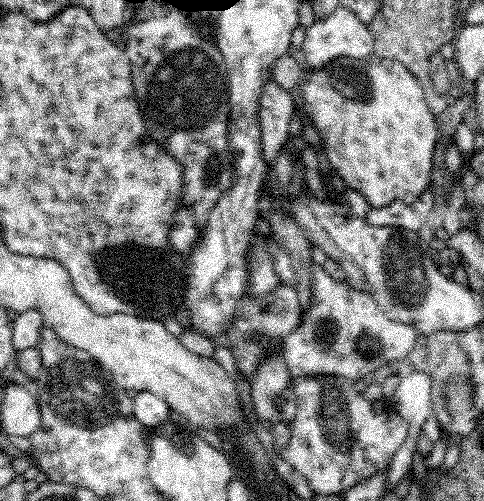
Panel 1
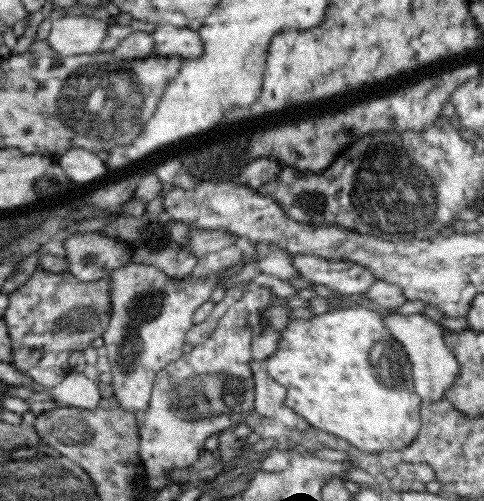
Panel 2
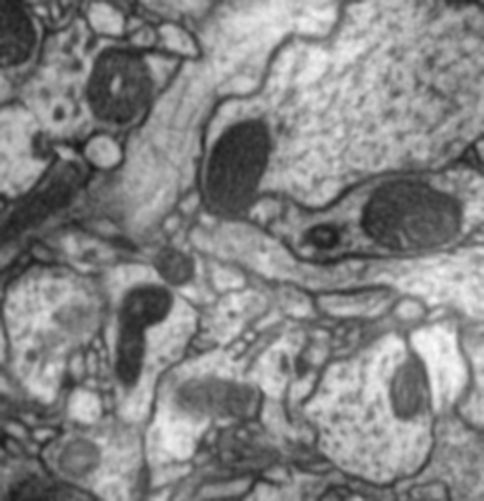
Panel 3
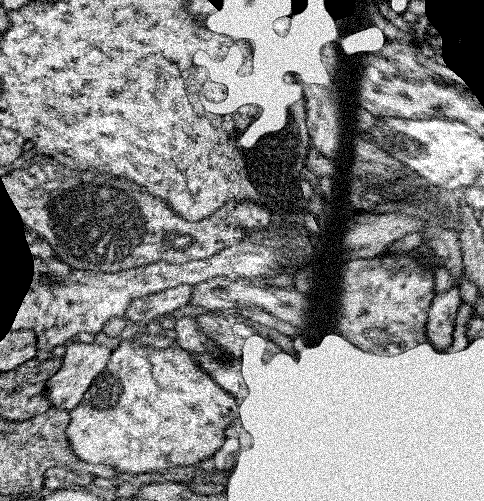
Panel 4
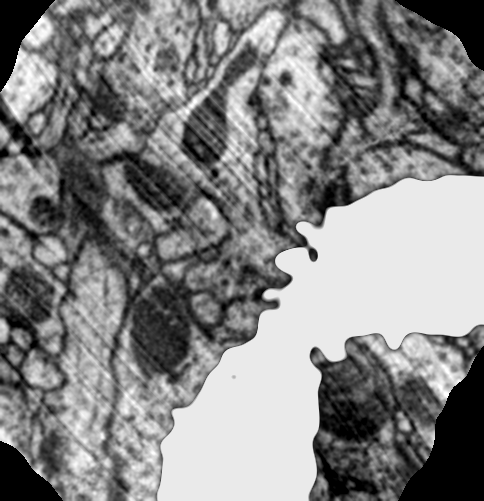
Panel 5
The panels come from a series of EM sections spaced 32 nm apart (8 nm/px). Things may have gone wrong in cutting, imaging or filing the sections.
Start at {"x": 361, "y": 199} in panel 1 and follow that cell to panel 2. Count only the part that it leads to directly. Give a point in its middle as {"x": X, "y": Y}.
{"x": 264, "y": 344}

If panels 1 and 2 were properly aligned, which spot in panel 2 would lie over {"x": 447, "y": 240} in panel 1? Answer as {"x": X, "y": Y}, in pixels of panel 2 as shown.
{"x": 251, "y": 442}

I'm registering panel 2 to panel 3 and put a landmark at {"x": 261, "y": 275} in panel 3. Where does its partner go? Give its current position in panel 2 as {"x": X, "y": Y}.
{"x": 244, "y": 234}

